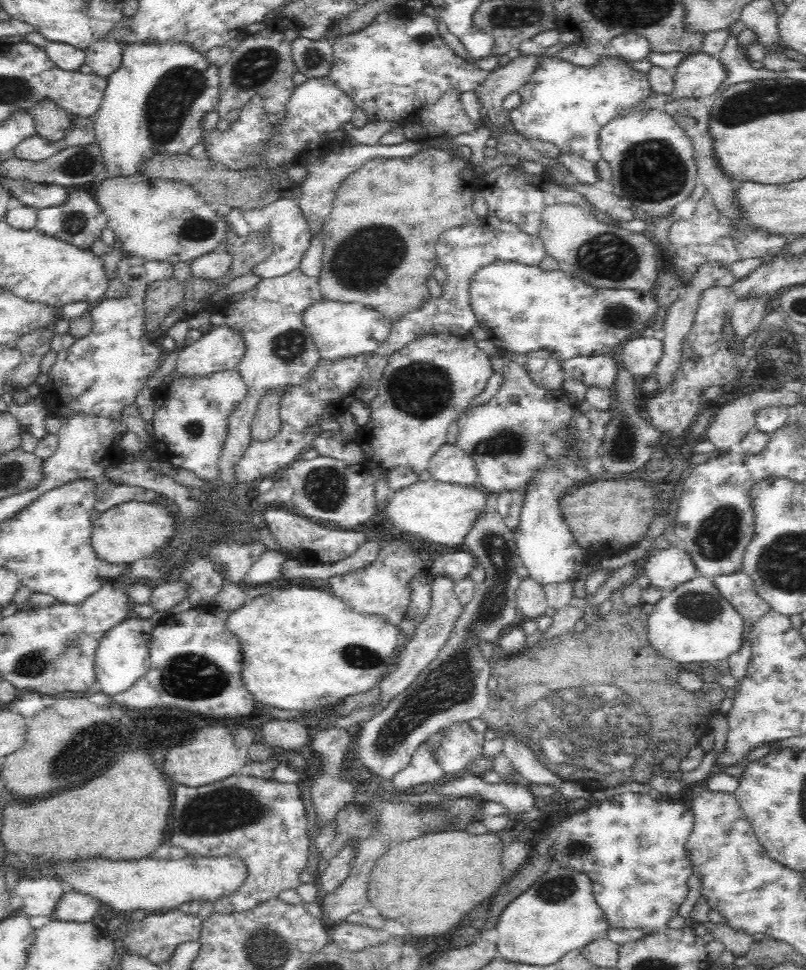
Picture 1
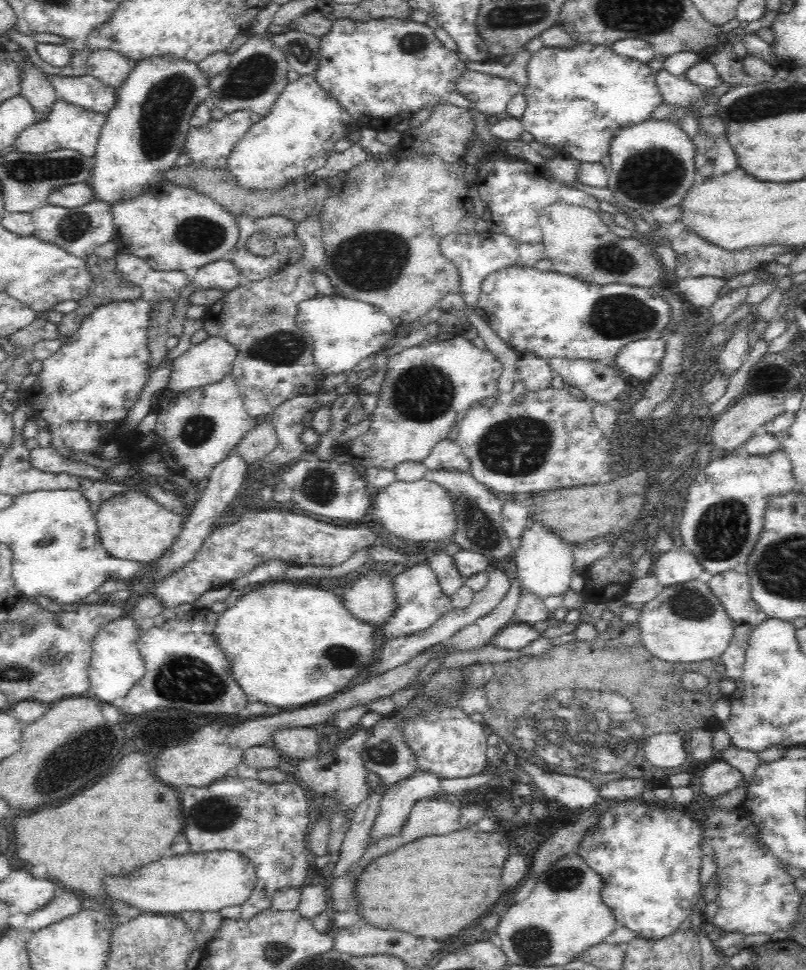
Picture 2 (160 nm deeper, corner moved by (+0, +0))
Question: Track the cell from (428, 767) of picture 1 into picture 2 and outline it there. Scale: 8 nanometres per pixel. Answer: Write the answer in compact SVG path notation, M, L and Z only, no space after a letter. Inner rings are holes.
M416 771L408 778L386 788L381 794L378 814L376 814L376 818L374 818L374 824L372 824L370 832L368 832L368 838L366 838L366 846L364 846L364 850L368 847L377 845L385 838L397 837L407 823L413 806L419 800L432 799L439 796L441 780L441 778L438 778L438 775L430 774L426 771Z

